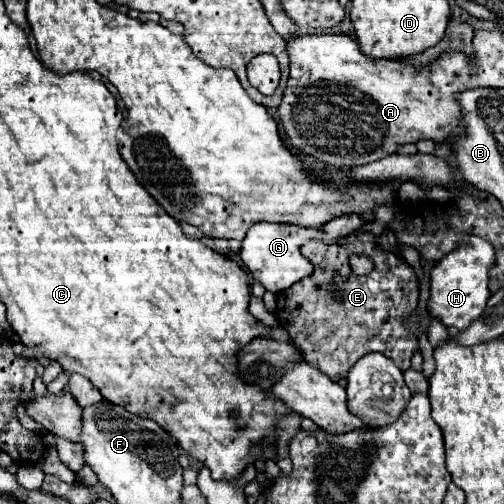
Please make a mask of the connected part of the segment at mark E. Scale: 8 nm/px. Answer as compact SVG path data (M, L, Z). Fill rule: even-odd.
M310 240L302 246L302 254L314 264L314 272L296 282L292 288L276 296L276 320L288 332L290 342L304 356L308 364L316 364L330 380L338 382L348 376L350 368L366 354L380 352L394 360L400 370L410 368L410 358L418 348L418 338L404 326L404 318L410 316L418 306L418 280L414 270L392 252L382 252L378 244L358 242L342 246L324 246L320 240ZM350 254L366 254L374 260L374 270L368 276L356 276L348 266Z

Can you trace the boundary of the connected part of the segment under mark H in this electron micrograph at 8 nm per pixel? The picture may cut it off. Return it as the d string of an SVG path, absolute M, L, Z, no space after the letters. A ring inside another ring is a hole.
M478 236L470 238L470 244L460 246L456 252L444 256L430 272L430 314L442 322L446 328L464 330L472 324L486 308L490 296L488 290L488 270L494 264L494 246Z

